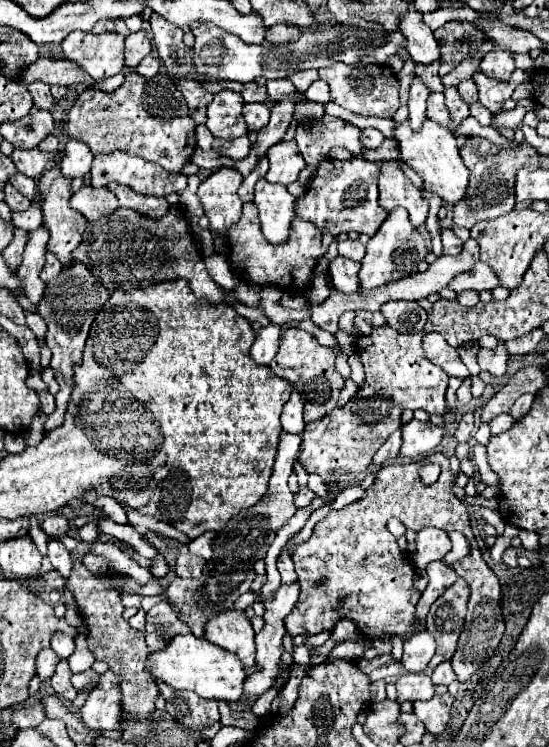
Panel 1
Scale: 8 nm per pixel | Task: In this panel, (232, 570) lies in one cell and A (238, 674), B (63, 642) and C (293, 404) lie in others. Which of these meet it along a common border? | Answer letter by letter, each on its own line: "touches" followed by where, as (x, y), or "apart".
A: touches (196, 636)
B: apart
C: touches (291, 433)

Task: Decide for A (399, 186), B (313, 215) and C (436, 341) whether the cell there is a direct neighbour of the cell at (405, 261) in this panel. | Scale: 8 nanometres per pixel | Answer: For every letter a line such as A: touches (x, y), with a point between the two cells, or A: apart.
A: touches (407, 215)
B: touches (380, 225)
C: apart

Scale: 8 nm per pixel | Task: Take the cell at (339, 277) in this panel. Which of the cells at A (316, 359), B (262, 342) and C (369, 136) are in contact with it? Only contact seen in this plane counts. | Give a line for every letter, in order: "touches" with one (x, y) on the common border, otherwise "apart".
A: apart
B: apart
C: apart

